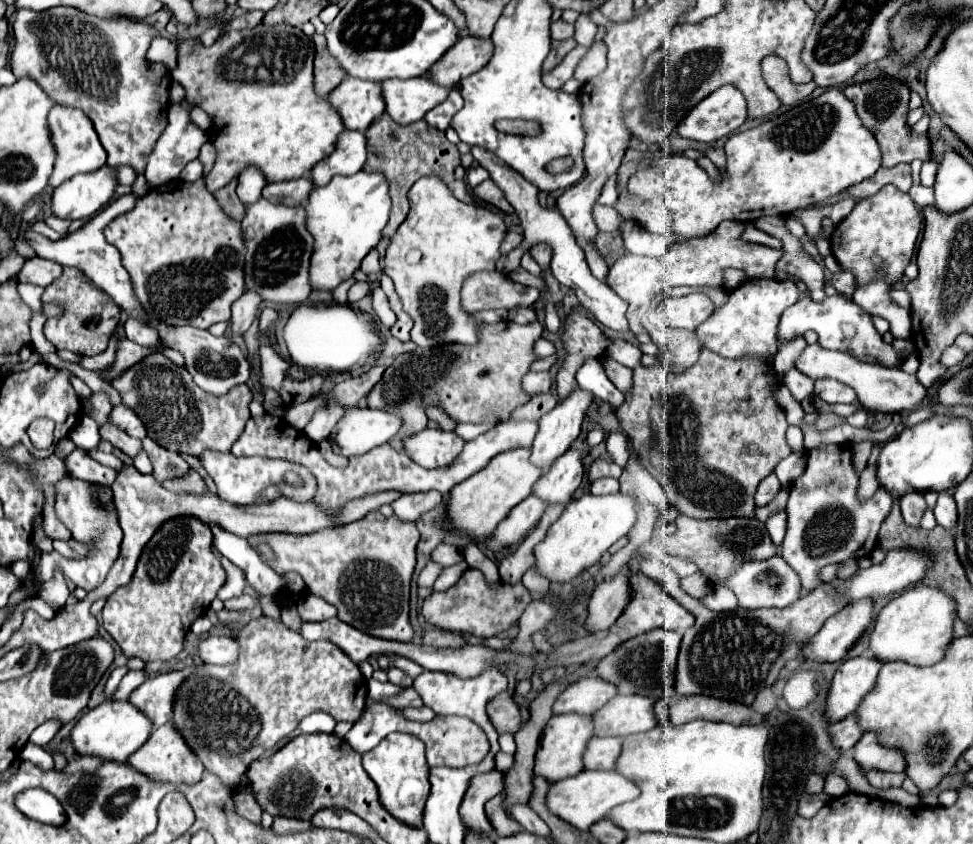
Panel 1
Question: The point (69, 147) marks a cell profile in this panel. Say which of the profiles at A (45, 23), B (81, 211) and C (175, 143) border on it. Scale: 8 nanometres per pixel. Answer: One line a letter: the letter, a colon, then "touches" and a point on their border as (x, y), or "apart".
A: touches (92, 125)
B: touches (76, 174)
C: apart

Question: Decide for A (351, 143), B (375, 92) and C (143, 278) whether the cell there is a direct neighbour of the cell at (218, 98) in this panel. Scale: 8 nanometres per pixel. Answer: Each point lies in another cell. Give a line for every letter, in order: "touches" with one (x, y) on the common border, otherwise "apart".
A: touches (330, 154)
B: touches (338, 112)
C: touches (207, 187)

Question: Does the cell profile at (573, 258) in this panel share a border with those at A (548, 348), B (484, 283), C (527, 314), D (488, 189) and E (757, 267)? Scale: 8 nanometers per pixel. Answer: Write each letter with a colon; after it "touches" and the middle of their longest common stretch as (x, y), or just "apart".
A: apart
B: touches (500, 271)
C: apart
D: touches (504, 194)
E: touches (622, 299)

